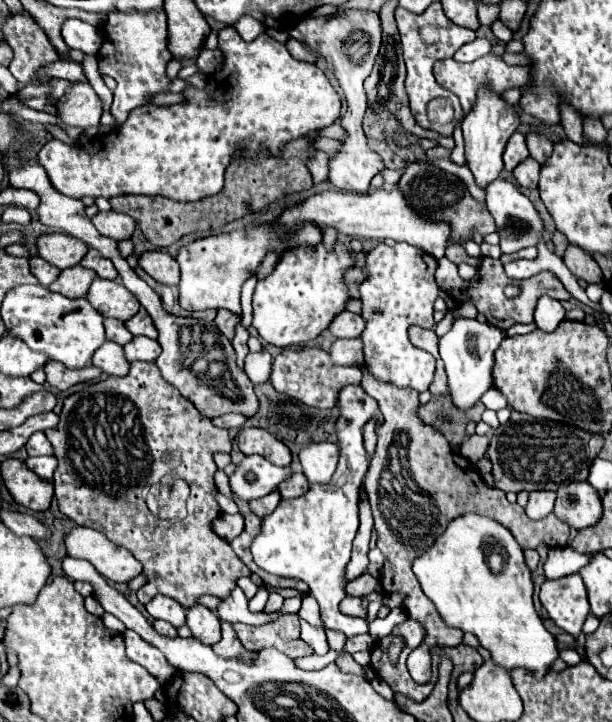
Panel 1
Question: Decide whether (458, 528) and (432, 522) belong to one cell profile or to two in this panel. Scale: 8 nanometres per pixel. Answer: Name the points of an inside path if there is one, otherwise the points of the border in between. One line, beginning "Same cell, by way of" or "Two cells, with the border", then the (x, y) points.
Two cells, with the border (425, 549), (434, 544), (440, 536), (443, 536), (448, 524), (454, 518), (469, 513), (479, 514), (484, 517)

